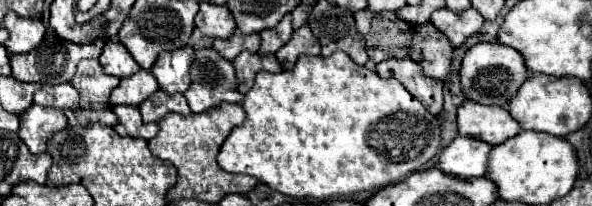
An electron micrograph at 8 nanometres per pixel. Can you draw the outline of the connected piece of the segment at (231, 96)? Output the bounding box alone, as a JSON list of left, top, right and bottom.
[183,49,243,113]

